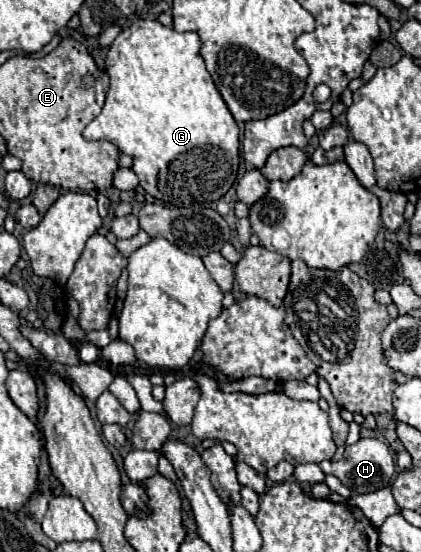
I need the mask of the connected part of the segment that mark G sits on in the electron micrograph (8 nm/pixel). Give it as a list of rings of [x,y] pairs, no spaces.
[[[155,18],[139,19],[136,20],[127,29],[123,29],[117,39],[113,41],[107,57],[105,57],[105,71],[109,75],[109,91],[107,91],[107,101],[103,105],[103,111],[85,127],[83,131],[83,137],[89,139],[89,141],[99,141],[99,139],[105,139],[105,141],[111,141],[113,145],[119,147],[121,153],[129,155],[133,159],[133,173],[139,177],[139,185],[145,189],[145,193],[149,193],[151,197],[163,201],[163,203],[169,203],[169,205],[175,205],[175,207],[181,207],[181,205],[189,205],[189,203],[209,203],[209,201],[217,201],[221,199],[235,183],[237,179],[237,167],[239,167],[239,127],[231,111],[225,107],[225,101],[221,99],[221,93],[217,91],[211,75],[207,73],[205,69],[205,61],[199,53],[199,35],[197,33],[179,33],[171,27],[165,27],[161,25]]]

